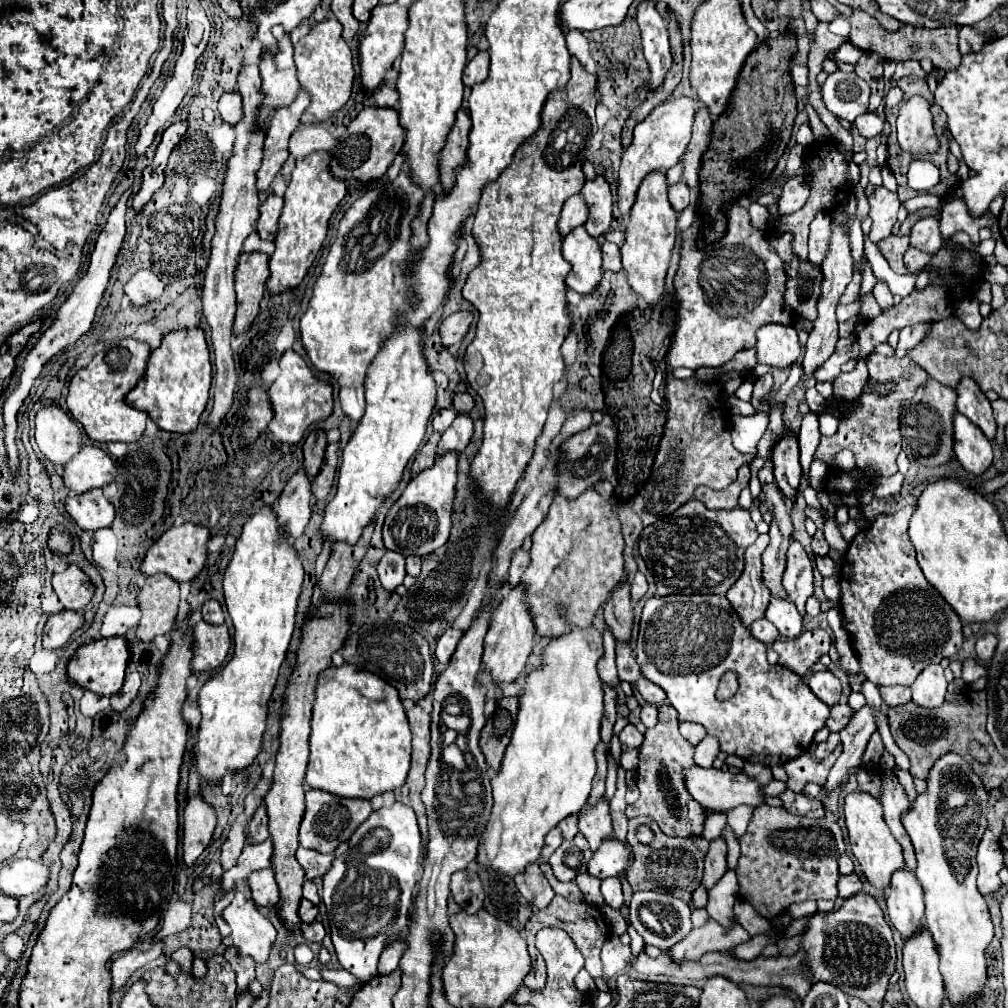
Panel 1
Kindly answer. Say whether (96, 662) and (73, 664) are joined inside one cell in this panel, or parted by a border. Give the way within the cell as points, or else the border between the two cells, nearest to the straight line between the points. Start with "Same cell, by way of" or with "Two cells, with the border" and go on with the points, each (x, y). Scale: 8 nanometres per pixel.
Same cell, by way of (80, 670)

